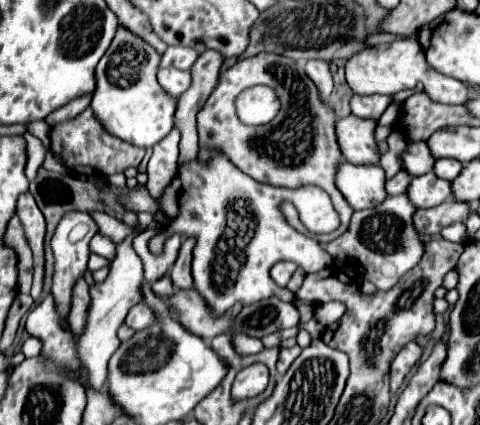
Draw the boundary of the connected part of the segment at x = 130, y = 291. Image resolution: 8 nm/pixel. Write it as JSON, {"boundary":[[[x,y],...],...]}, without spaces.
{"boundary":[[[130,233],[122,243],[116,243],[116,255],[114,259],[110,261],[110,273],[108,277],[102,281],[102,283],[94,283],[90,285],[90,305],[88,305],[88,315],[86,315],[86,325],[84,325],[84,331],[80,335],[74,335],[72,329],[68,327],[68,319],[66,323],[62,323],[58,311],[56,311],[56,301],[52,295],[46,295],[30,313],[28,313],[28,319],[26,319],[26,331],[40,339],[42,341],[42,357],[48,359],[48,363],[52,363],[64,377],[70,377],[70,379],[76,379],[80,381],[84,387],[92,387],[94,391],[100,391],[102,385],[106,383],[106,377],[108,377],[108,361],[112,357],[112,353],[118,349],[120,345],[120,339],[116,335],[116,329],[124,323],[124,317],[128,313],[130,307],[134,307],[136,303],[142,301],[140,297],[140,287],[144,283],[144,275],[142,275],[142,263],[140,263],[140,257],[136,255],[136,251],[132,251],[132,239],[136,237],[138,233]]]}

